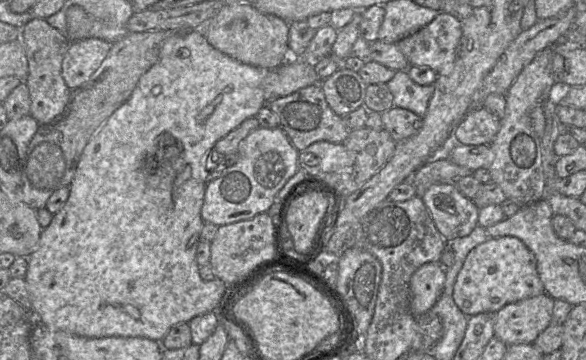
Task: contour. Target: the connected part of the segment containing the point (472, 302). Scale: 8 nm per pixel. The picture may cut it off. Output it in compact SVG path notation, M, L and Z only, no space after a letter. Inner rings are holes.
M502 236L489 238L468 253L454 283L453 299L458 308L470 317L483 312L496 313L506 304L544 292L534 254L517 237Z

